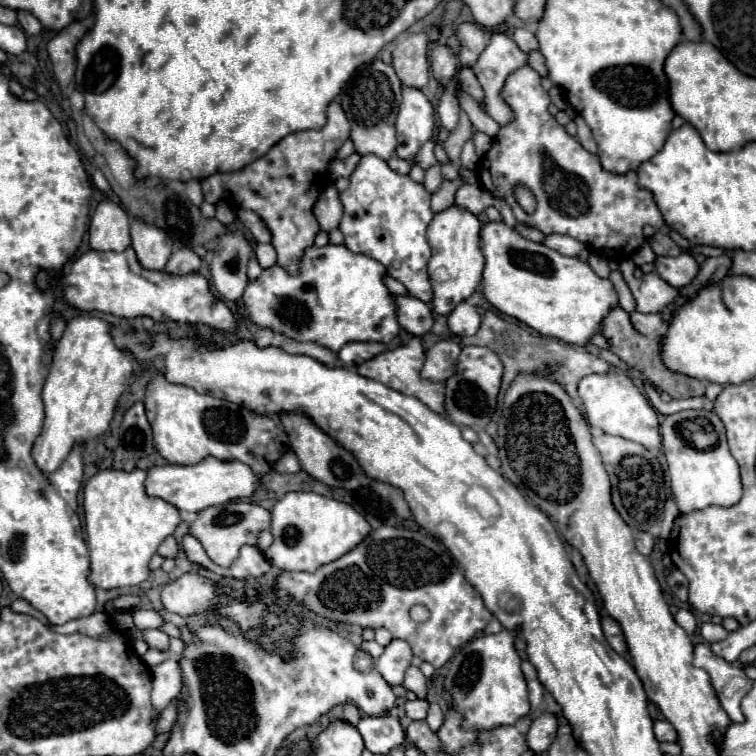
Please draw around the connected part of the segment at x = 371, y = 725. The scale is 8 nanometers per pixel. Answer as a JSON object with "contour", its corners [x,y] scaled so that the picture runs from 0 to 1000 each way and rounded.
{"contour":[[[500,946],[500,948],[479,948],[471,962],[481,978],[481,985],[495,999],[508,999],[513,991],[521,991],[526,980],[534,980],[534,964],[526,948]]]}

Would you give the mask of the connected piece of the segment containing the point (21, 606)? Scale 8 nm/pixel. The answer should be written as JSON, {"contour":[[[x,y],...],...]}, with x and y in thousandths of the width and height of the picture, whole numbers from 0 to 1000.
{"contour":[[[21,792],[19,798],[16,798],[16,806],[21,808],[21,811],[34,811],[34,813],[42,813],[42,816],[48,816],[48,819],[53,819],[56,824],[66,824],[50,806],[45,806],[37,795],[32,795],[32,792]]]}

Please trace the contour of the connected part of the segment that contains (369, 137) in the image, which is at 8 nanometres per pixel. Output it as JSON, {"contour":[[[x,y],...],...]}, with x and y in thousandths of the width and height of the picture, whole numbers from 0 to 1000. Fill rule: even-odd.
{"contour":[[[503,78],[492,81],[489,86],[476,89],[468,97],[468,102],[458,110],[447,134],[455,142],[455,149],[463,160],[463,168],[466,168],[463,181],[476,205],[492,202],[492,205],[500,205],[503,210],[513,213],[519,208],[519,202],[524,200],[521,163],[524,163],[524,152],[526,152],[526,139],[532,131],[529,123],[532,123],[532,112],[529,112],[529,104],[524,102],[519,86],[511,86]]]}

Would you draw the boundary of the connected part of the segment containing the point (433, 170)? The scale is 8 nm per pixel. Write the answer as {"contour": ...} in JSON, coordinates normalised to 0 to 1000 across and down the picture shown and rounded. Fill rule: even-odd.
{"contour":[[[574,216],[571,221],[563,224],[563,239],[566,239],[566,242],[561,242],[561,247],[569,250],[569,255],[574,255],[574,253],[582,247],[585,237],[587,237],[587,234],[585,234],[585,229],[582,229],[582,216]]]}

